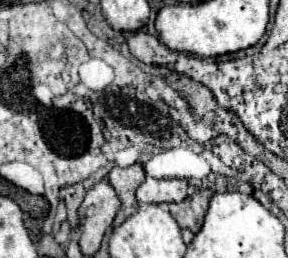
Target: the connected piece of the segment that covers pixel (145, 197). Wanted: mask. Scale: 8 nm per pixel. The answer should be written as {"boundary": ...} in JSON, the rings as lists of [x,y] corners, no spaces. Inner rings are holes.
{"boundary":[[[147,177],[137,189],[137,199],[141,203],[179,203],[187,197],[185,179],[155,179]]]}

